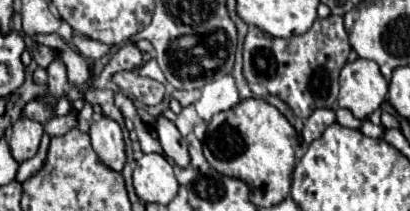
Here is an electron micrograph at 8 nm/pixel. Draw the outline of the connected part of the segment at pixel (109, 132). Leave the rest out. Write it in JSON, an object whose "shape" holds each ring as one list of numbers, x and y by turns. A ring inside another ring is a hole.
{"shape":[[101,115,91,123,89,135,99,159,109,169,121,171,125,165,125,141,119,123,107,115]]}

